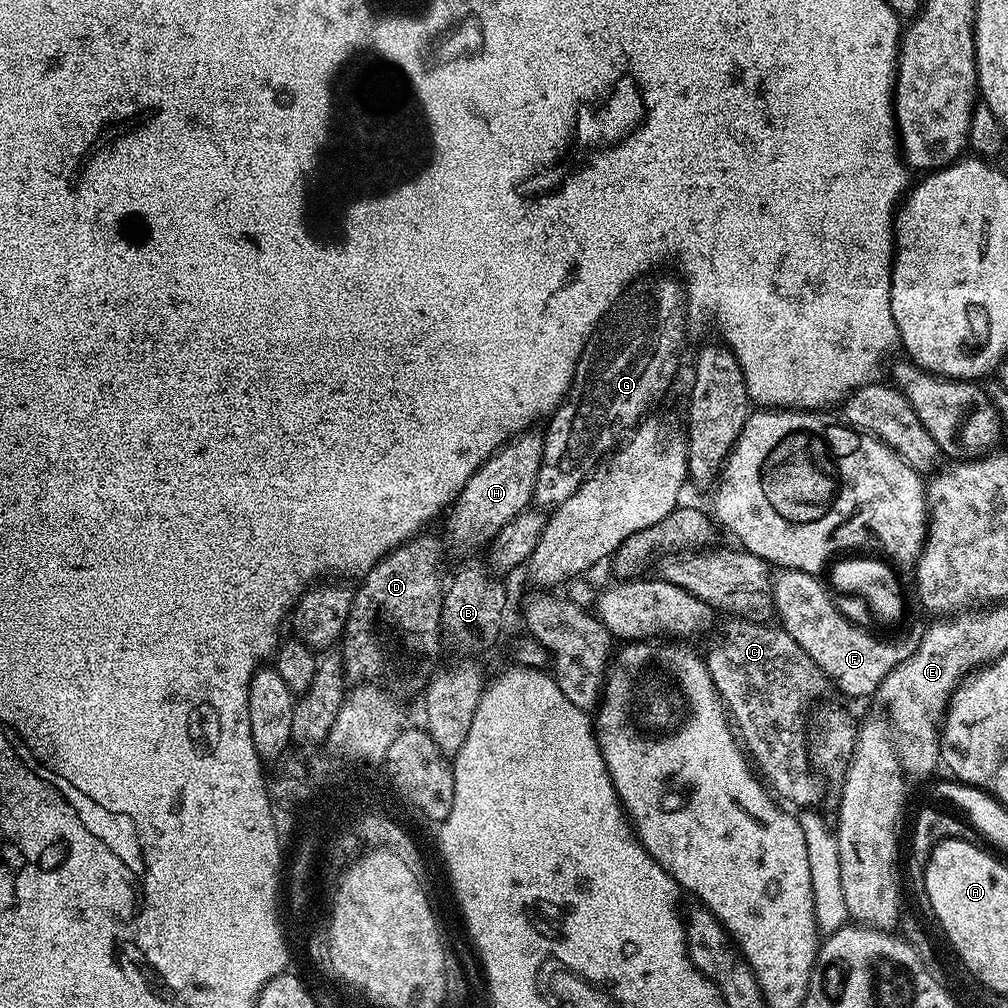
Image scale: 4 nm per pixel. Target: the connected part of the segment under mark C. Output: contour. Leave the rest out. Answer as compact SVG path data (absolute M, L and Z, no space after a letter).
M728 618L721 626L720 633L713 638L708 652L706 651L706 663L716 692L724 701L731 723L763 783L785 805L796 804L797 809L815 809L818 805L816 803L824 796L826 784L820 773L812 767L812 757L809 755L808 711L811 710L812 703L819 696L826 695L828 688L830 689L828 677L804 653L802 646L798 646L798 642L794 642L794 638L786 634L784 628L772 622L758 620Z

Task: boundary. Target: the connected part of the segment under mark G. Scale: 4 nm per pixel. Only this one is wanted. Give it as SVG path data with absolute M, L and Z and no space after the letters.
M641 275L629 284L592 332L568 393L547 421L548 429L543 429L542 466L538 466L534 497L541 509L557 508L582 486L601 459L649 415L648 407L671 386L680 368L686 325L684 285L675 275L652 275Z

